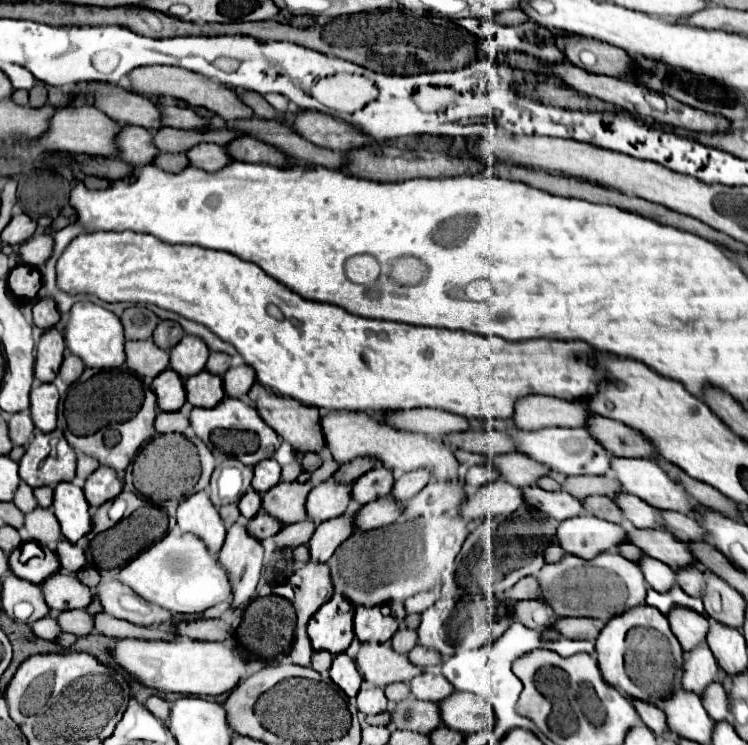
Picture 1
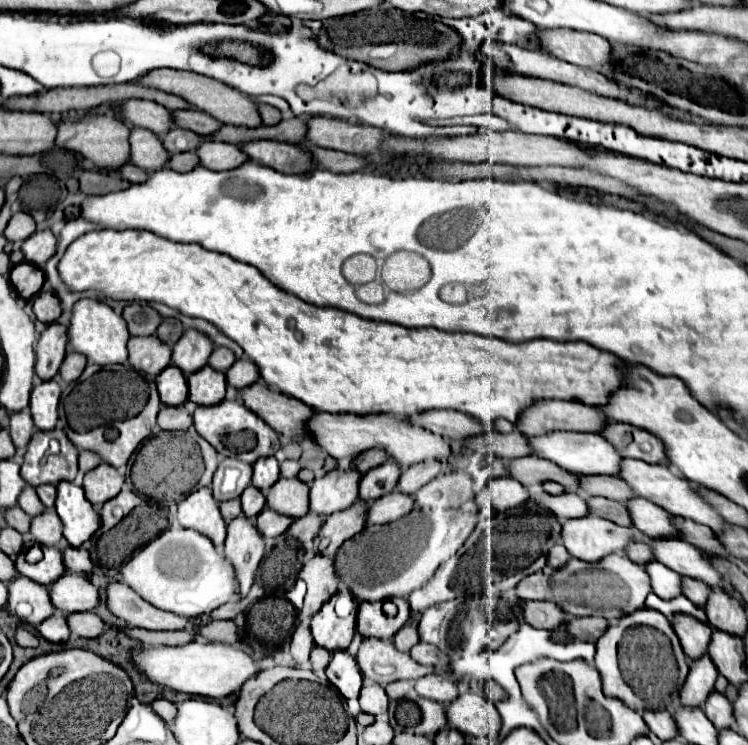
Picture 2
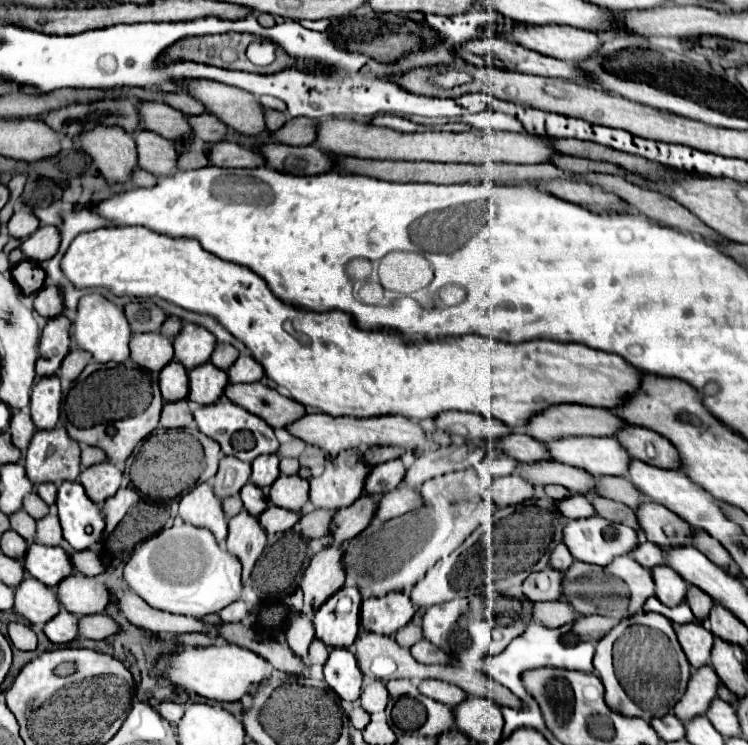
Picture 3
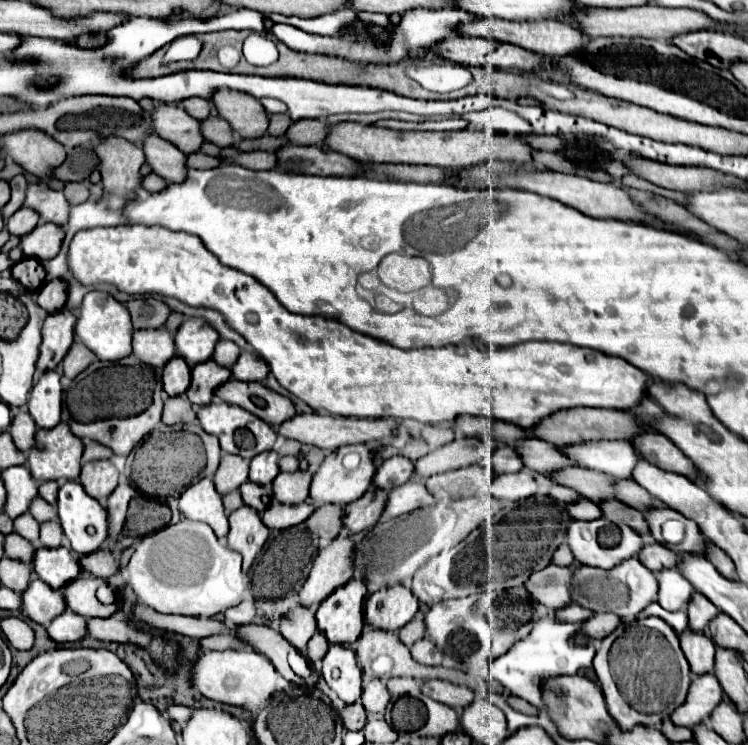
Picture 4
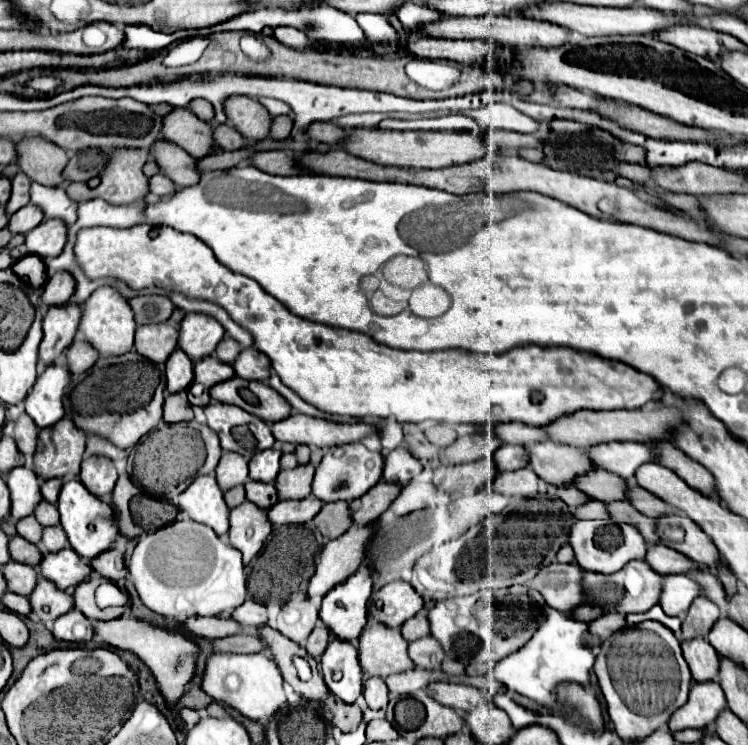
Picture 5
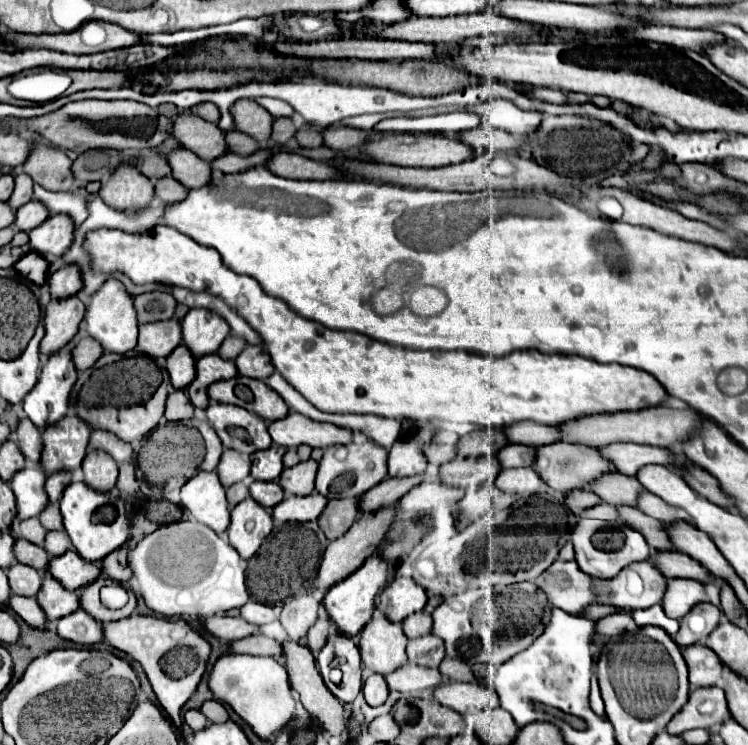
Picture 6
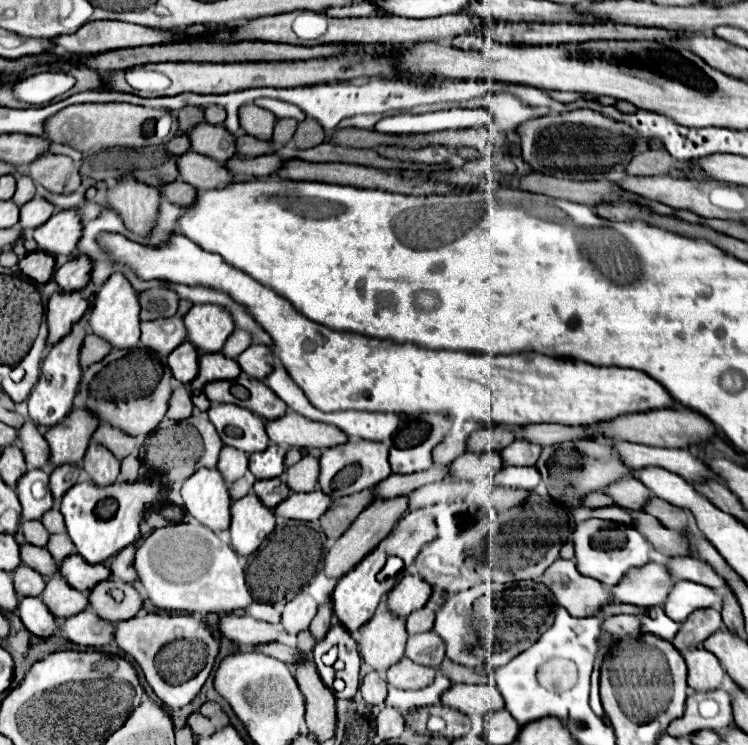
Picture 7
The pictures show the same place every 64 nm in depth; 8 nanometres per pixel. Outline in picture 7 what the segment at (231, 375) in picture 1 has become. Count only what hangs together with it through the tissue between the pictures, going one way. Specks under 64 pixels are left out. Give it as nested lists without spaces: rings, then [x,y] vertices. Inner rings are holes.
[[[252,344],[250,348],[246,348],[246,352],[242,352],[236,362],[240,364],[242,372],[248,374],[250,378],[258,378],[264,380],[266,376],[270,376],[272,372],[272,364],[274,364],[274,356],[272,350],[268,346],[262,344]]]

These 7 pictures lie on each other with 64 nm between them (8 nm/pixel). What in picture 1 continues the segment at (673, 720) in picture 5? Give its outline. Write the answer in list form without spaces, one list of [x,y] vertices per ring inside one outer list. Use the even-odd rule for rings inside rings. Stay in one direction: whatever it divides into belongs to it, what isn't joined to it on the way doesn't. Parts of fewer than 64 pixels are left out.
[[[698,644],[694,652],[686,652],[684,678],[682,678],[682,684],[686,690],[702,694],[702,690],[712,680],[716,680],[716,672],[718,672],[718,662],[710,652],[708,644]]]

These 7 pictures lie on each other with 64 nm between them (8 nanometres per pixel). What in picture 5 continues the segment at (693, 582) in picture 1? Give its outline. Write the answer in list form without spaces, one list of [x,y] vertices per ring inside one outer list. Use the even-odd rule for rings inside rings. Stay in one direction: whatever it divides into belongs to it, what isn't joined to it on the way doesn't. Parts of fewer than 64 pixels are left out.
[[[698,596],[694,604],[690,606],[684,622],[682,622],[682,638],[690,640],[696,636],[706,638],[706,632],[710,632],[712,624],[720,618],[720,610],[714,602],[706,600],[704,596]]]

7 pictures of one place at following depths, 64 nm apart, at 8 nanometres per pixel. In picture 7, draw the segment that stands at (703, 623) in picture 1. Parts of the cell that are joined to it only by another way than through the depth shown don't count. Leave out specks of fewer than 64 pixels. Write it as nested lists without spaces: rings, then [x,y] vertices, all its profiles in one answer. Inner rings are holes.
[[[694,648],[694,652],[684,652],[688,664],[688,686],[696,692],[708,692],[720,686],[725,671],[718,664],[718,658],[704,648]]]

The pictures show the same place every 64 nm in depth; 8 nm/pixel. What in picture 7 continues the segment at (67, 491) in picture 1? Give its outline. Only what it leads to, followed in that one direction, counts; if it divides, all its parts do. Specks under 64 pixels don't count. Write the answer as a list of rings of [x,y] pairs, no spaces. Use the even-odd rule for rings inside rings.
[[[150,480],[134,482],[134,484],[122,482],[122,484],[112,484],[106,488],[94,486],[92,482],[74,484],[62,498],[62,516],[66,520],[68,534],[76,546],[78,554],[86,562],[98,564],[98,562],[106,562],[110,556],[120,552],[124,546],[132,544],[140,536],[140,522],[142,522],[144,514],[152,508],[152,504],[158,502],[158,496],[162,494],[162,490],[164,488],[160,484],[152,484]],[[108,498],[116,500],[118,510],[112,518],[102,518],[96,512],[96,506]]]

